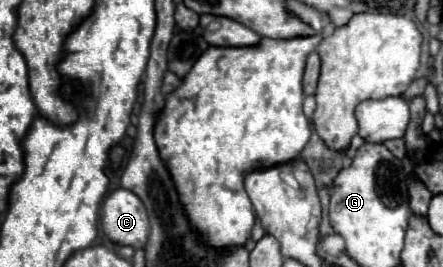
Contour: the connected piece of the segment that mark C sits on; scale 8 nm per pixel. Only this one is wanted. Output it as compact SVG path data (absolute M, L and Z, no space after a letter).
M119 188L115 192L111 192L103 206L101 206L101 226L105 236L119 246L131 246L135 250L145 248L147 238L149 238L149 220L147 220L147 210L143 206L143 202L129 190Z

